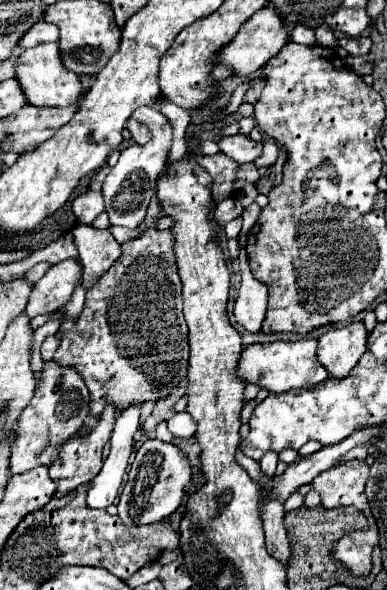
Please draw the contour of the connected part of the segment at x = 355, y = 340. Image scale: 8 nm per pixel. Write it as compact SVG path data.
M353 323L343 329L327 331L317 341L319 363L331 377L343 379L367 351L367 331L363 323Z

